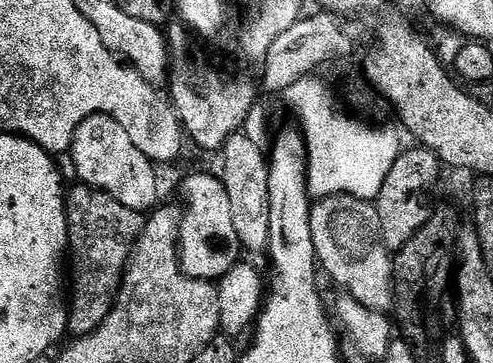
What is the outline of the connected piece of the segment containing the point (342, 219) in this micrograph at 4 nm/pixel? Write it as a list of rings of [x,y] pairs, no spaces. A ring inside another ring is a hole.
[[[326,196],[324,200],[312,203],[311,205],[311,233],[313,234],[313,246],[315,247],[315,259],[318,267],[327,271],[327,276],[342,290],[346,295],[357,298],[357,302],[361,302],[361,306],[369,306],[371,310],[378,312],[390,313],[395,303],[395,286],[391,278],[391,266],[393,263],[392,253],[385,246],[385,242],[381,238],[381,218],[377,218],[377,210],[374,203],[361,198],[353,198],[352,196]]]

